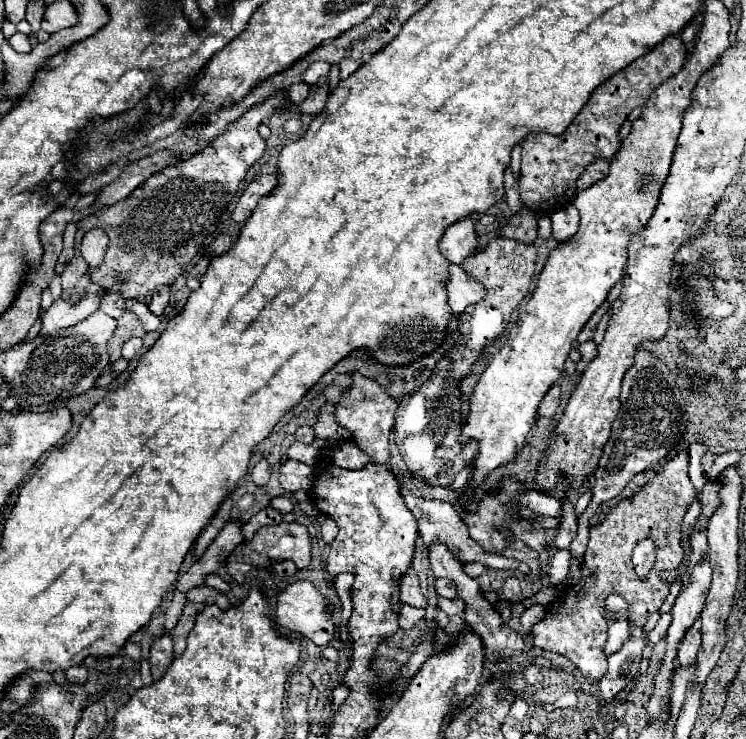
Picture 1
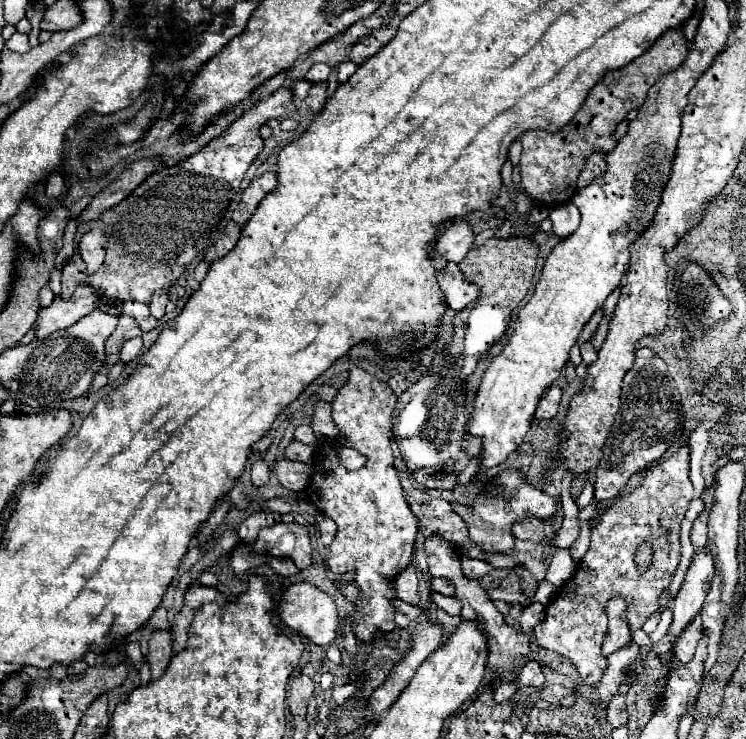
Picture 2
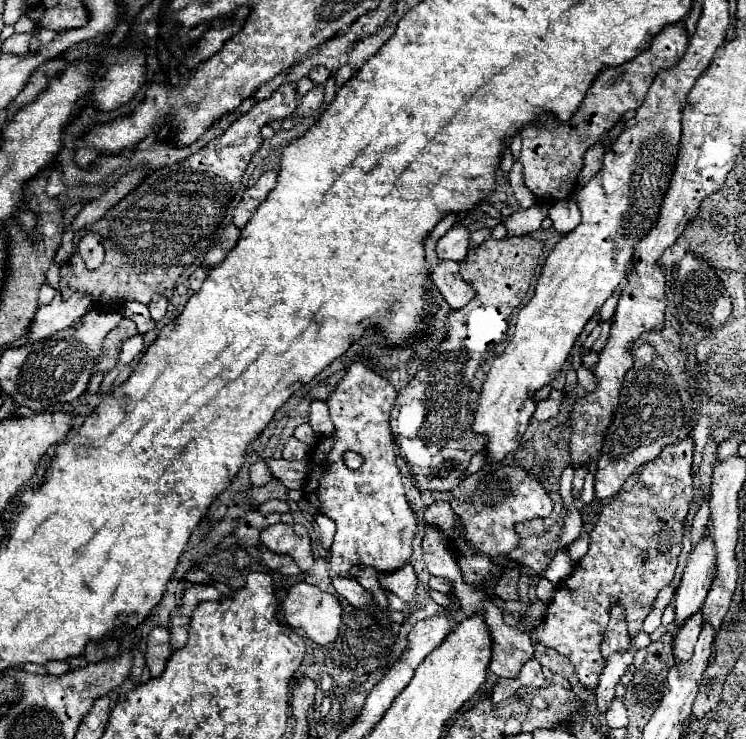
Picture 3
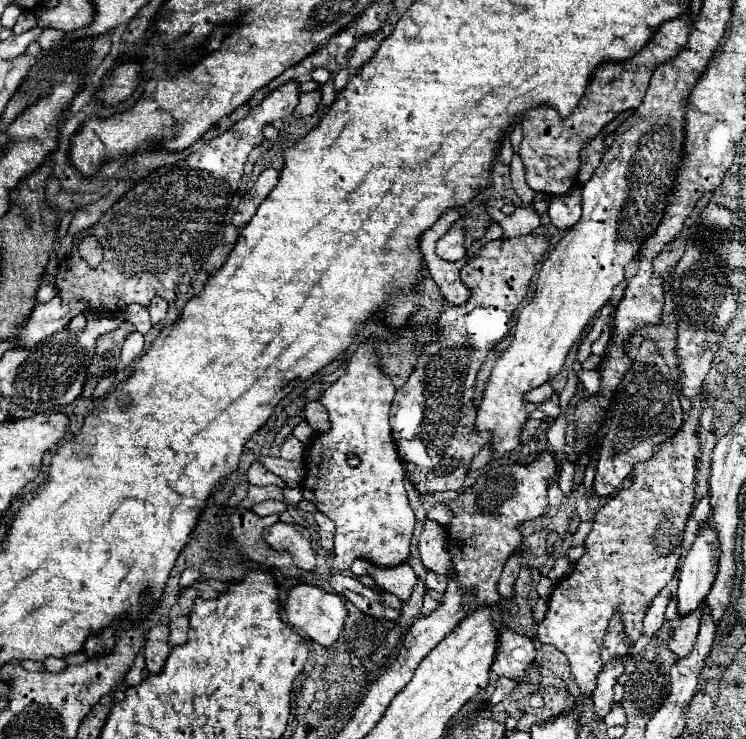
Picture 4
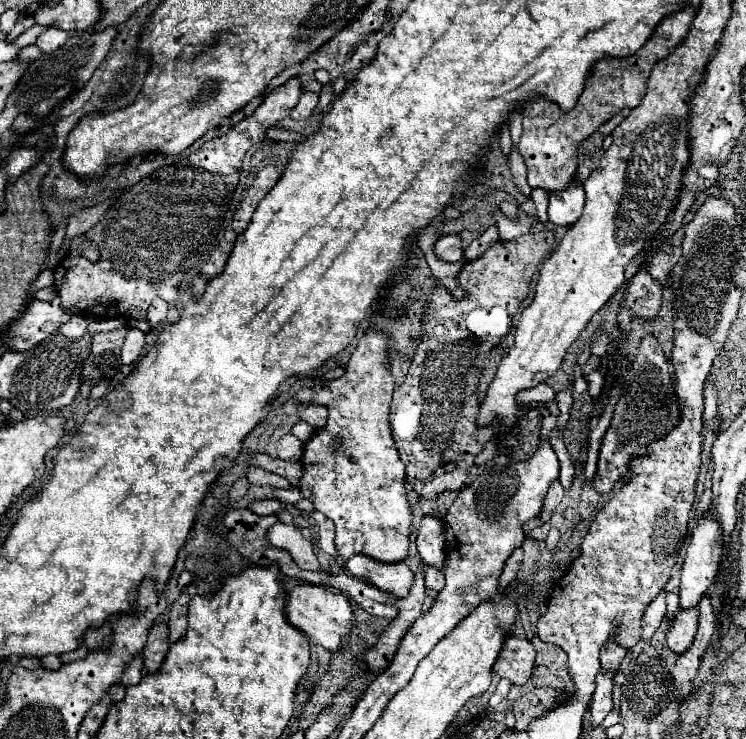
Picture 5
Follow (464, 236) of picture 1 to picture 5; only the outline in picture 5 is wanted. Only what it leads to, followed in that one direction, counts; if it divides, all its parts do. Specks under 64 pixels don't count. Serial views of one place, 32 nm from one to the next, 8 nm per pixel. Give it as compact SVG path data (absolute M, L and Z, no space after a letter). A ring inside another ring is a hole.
M446 234L436 242L436 256L444 262L458 262L462 258L462 238L460 234Z

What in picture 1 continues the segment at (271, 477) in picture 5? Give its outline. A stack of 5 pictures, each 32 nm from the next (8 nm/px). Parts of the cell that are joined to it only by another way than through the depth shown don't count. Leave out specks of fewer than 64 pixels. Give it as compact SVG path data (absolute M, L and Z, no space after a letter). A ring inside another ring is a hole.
M260 460L260 462L254 466L254 470L252 470L252 480L254 480L254 484L258 484L258 486L268 484L268 480L270 480L270 464L268 464L266 460Z

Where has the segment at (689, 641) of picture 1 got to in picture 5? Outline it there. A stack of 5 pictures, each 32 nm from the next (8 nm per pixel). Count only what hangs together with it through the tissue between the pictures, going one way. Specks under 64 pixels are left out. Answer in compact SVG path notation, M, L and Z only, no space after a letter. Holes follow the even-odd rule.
M688 608L688 612L678 612L666 636L668 648L676 654L684 654L692 646L696 630L698 630L698 608Z

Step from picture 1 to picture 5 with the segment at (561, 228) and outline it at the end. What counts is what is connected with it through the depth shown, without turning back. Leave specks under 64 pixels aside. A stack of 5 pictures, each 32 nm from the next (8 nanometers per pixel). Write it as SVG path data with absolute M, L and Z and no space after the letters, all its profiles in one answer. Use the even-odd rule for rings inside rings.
M572 180L572 184L564 192L552 192L550 194L550 206L548 216L550 222L556 226L572 226L584 208L584 190L578 180Z

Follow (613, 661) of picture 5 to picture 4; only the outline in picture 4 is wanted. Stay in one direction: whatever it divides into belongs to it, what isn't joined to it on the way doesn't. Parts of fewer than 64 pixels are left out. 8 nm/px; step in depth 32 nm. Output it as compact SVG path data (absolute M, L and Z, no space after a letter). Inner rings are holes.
M614 614L614 618L610 620L610 628L604 636L604 642L602 642L602 648L600 648L600 654L602 654L602 660L608 662L612 658L620 658L624 654L630 652L630 644L624 640L624 622L618 614Z

